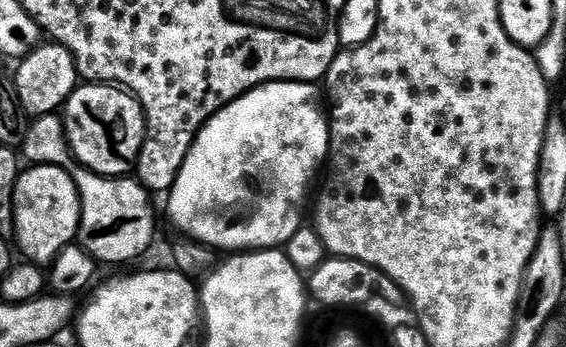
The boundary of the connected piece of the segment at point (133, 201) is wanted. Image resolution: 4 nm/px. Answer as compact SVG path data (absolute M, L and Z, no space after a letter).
M45 114L31 121L28 136L23 140L20 154L27 163L35 166L59 166L72 176L80 196L80 224L78 225L77 245L81 246L98 264L103 262L134 262L154 242L154 210L150 207L151 195L141 182L130 176L106 178L103 174L93 174L87 166L75 158L66 140L66 125L58 114Z

